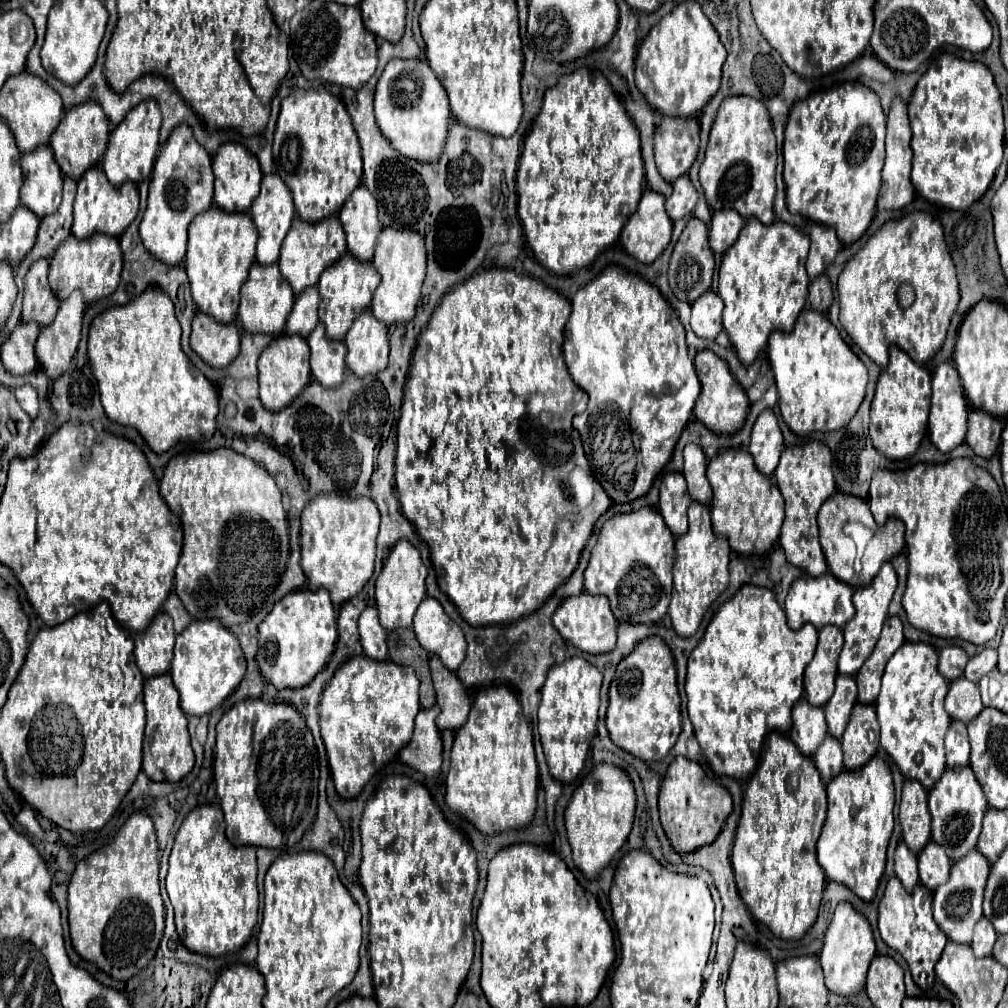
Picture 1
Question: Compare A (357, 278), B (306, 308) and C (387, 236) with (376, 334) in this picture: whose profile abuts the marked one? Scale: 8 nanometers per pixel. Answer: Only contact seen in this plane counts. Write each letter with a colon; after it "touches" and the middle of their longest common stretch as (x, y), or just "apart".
A: touches (354, 322)
B: apart
C: touches (377, 318)

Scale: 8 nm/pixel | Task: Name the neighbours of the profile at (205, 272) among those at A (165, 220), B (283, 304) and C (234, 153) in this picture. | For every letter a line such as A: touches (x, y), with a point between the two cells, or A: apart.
A: touches (188, 230)
B: touches (240, 291)
C: touches (228, 210)

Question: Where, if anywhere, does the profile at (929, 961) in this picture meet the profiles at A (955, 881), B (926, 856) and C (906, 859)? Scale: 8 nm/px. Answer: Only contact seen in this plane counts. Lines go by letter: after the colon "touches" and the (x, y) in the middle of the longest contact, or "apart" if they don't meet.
A: touches (935, 919)
B: touches (925, 886)
C: touches (903, 885)

